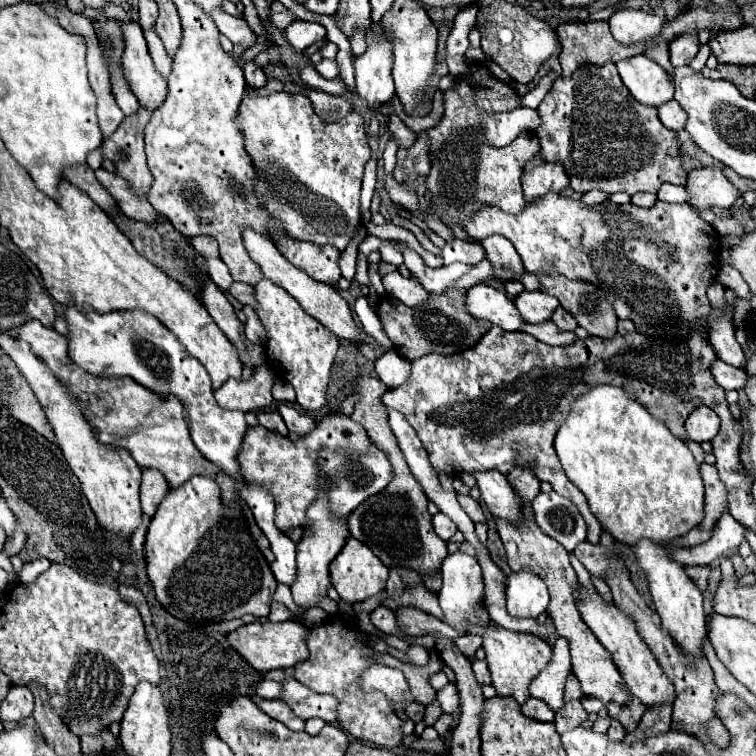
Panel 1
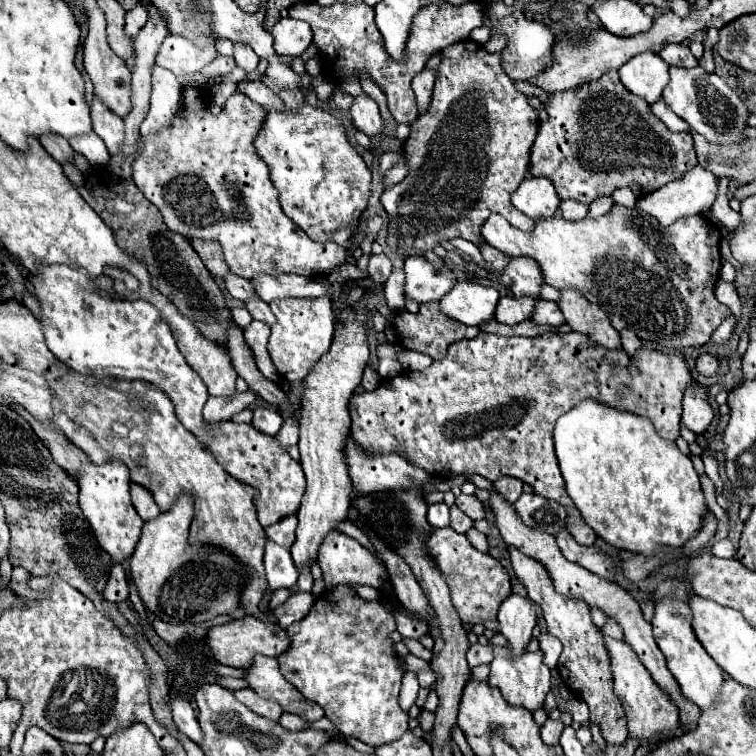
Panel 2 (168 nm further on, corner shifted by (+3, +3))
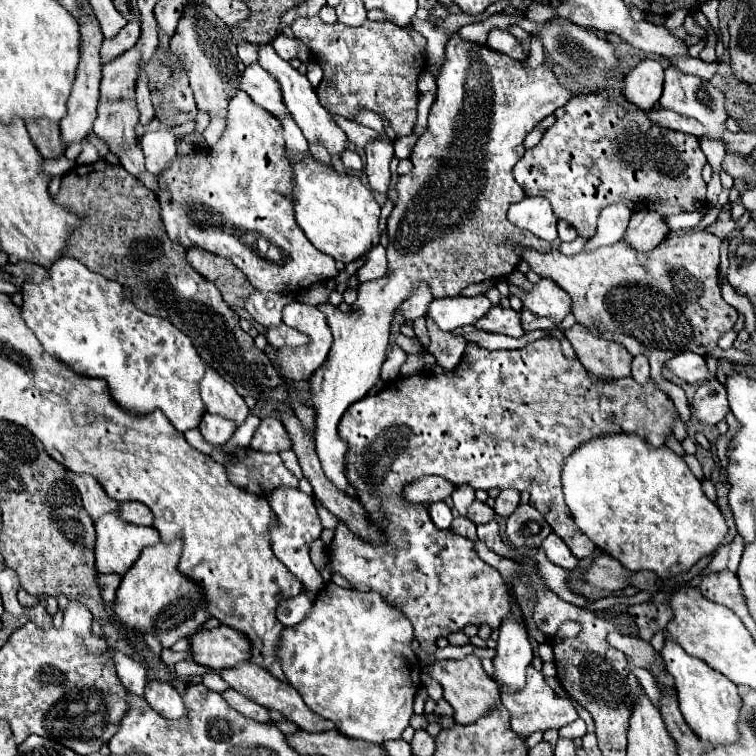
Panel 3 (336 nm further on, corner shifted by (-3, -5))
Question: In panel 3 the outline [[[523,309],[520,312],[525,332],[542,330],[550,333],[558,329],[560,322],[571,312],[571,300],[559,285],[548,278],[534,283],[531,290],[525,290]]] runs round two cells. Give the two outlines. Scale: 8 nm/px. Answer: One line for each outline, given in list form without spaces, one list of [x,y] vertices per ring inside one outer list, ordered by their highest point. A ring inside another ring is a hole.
[[[548,278],[534,283],[531,290],[525,290],[523,309],[533,315],[548,317],[553,322],[561,322],[571,312],[571,300],[559,285]]]
[[[522,309],[520,312],[520,319],[522,322],[522,328],[524,328],[525,332],[531,332],[542,330],[550,333],[554,329],[558,329],[560,322],[553,322],[548,317],[542,317],[533,315],[527,309]]]

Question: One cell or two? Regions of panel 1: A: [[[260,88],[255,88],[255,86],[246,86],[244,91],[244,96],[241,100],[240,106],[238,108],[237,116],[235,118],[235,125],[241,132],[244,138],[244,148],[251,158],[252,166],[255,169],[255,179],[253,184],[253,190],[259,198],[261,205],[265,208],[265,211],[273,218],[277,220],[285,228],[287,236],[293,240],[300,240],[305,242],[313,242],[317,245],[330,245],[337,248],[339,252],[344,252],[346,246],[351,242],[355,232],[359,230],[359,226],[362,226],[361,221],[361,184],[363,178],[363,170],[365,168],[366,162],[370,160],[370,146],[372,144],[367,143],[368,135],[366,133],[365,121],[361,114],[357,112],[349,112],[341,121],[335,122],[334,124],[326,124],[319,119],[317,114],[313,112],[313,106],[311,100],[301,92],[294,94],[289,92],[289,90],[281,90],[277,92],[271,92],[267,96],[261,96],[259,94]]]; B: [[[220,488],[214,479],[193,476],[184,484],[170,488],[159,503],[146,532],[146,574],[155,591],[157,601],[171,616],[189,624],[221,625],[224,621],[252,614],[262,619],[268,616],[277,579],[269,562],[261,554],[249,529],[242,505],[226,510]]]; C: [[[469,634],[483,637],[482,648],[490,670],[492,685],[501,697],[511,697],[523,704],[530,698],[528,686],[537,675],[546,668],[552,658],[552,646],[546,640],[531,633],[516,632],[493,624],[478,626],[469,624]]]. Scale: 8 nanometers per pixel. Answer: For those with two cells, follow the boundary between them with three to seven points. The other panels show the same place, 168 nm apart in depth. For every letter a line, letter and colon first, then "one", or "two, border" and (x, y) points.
A: one
B: one
C: one

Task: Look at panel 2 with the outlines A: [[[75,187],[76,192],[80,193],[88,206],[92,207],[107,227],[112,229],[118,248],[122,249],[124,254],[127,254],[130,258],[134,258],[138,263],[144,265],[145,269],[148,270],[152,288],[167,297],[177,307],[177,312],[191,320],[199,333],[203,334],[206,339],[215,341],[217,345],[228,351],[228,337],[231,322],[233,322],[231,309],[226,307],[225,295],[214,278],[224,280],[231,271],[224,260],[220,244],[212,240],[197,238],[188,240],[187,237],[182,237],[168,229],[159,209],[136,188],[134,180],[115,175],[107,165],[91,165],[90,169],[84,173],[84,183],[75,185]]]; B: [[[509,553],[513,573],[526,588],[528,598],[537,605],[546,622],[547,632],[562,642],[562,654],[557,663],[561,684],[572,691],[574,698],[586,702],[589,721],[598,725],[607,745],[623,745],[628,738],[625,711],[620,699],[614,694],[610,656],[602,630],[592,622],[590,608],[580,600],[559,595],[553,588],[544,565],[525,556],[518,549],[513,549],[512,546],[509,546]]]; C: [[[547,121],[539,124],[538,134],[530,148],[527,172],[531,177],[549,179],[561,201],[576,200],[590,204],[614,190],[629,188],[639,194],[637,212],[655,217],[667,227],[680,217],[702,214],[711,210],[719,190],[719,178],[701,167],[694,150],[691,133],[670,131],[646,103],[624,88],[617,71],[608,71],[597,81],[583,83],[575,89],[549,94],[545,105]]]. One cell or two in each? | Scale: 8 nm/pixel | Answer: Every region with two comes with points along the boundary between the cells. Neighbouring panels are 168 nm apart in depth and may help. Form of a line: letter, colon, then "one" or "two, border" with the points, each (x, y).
A: two, border (189, 240), (193, 250), (214, 277)
B: one
C: two, border (698, 164), (688, 170), (681, 178), (671, 180), (651, 192), (640, 195)

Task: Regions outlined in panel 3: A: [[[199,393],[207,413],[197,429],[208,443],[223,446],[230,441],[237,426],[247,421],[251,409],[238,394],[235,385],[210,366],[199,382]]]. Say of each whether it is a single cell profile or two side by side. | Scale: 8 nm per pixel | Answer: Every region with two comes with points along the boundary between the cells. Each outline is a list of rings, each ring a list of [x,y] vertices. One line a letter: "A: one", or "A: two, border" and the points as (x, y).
A: two, border (207, 412), (225, 416), (237, 425)

